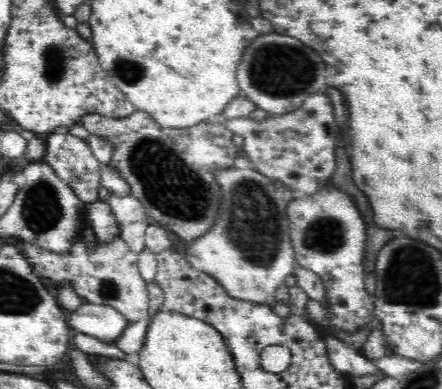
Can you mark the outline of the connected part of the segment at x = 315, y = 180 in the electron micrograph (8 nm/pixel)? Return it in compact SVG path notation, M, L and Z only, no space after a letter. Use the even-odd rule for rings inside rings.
M312 94L298 110L288 114L271 114L262 122L249 116L226 119L222 114L218 114L216 120L232 133L243 136L240 154L249 158L252 168L293 189L296 197L311 195L328 186L336 170L338 126L334 122L334 108L326 94Z

